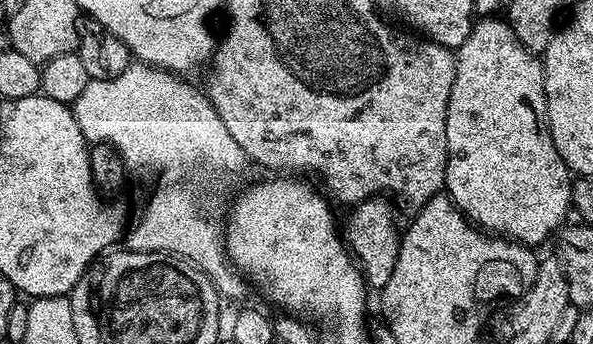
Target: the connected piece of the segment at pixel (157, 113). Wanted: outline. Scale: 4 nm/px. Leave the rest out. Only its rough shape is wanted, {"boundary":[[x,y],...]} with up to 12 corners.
{"boundary":[[133,63],[73,112],[155,186],[133,253],[196,265],[220,298],[227,192],[248,168],[202,88]]}

